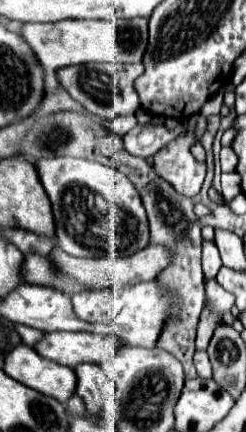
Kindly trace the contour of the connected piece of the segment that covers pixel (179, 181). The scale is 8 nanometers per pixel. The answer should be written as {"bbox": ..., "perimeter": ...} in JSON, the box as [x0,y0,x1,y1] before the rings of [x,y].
{"bbox":[152,115,206,197],"perimeter":[[[190,115],[190,119],[184,121],[184,133],[174,143],[162,147],[152,163],[156,175],[168,179],[182,197],[198,195],[206,175],[206,165],[198,163],[190,153],[190,147],[196,143],[196,121],[198,115]]]}

